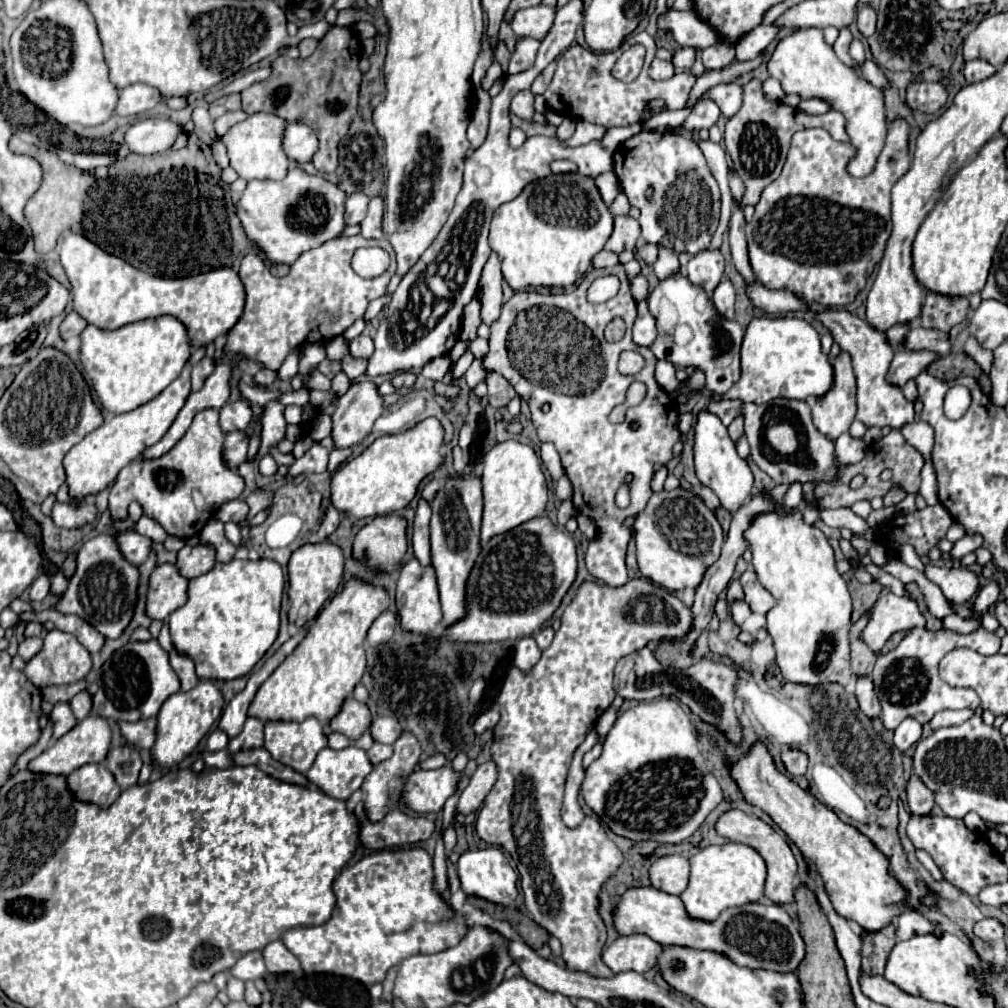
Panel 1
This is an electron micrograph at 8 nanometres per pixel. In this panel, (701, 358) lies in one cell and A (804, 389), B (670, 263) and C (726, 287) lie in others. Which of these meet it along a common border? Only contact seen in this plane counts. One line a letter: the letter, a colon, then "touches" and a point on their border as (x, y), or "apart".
A: touches (739, 366)
B: touches (671, 275)
C: touches (718, 312)

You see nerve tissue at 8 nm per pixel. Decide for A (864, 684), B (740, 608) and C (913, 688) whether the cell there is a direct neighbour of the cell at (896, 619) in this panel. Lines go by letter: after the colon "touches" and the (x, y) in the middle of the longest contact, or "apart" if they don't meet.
A: apart
B: apart
C: touches (916, 626)

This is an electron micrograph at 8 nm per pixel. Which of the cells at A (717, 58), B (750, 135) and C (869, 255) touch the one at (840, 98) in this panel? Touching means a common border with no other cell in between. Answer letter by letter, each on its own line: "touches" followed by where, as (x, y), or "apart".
A: apart
B: touches (846, 121)
C: touches (856, 152)

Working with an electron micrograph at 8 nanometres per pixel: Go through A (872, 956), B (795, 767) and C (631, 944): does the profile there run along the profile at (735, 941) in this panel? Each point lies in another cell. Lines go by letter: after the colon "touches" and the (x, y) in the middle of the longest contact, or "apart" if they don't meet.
A: apart
B: apart
C: touches (646, 935)

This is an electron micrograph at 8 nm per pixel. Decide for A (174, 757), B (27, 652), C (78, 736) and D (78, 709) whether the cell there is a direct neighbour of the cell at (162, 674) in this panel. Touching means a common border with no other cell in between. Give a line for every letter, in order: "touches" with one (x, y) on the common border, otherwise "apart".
A: touches (164, 701)
B: apart
C: touches (100, 716)
D: touches (91, 705)

